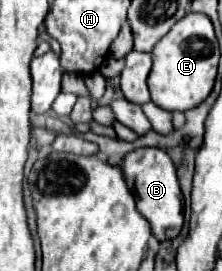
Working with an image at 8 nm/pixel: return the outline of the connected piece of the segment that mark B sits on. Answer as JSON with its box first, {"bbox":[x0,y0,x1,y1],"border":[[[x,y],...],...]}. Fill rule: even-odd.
{"bbox":[117,148,183,242],"border":[[[137,148],[125,154],[125,158],[117,164],[125,176],[129,190],[135,196],[137,210],[151,224],[151,234],[163,242],[179,236],[183,228],[183,196],[179,188],[179,178],[173,160],[161,148]]]}

